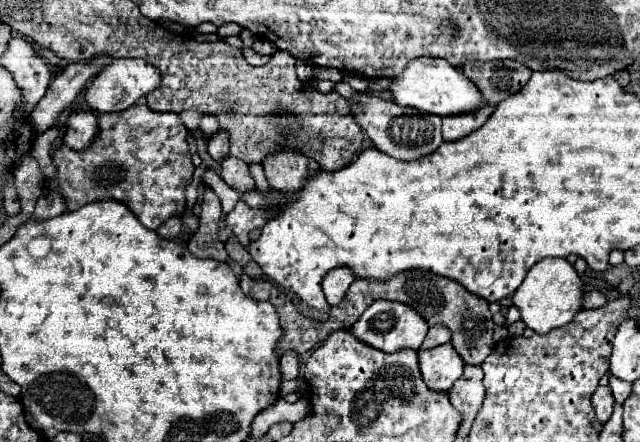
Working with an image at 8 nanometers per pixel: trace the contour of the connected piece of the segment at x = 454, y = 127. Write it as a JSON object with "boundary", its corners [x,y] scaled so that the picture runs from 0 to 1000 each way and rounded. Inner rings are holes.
{"boundary":[[[756,240],[750,253],[731,253],[731,258],[716,258],[716,262],[694,267],[691,271],[694,317],[697,321],[713,321],[713,317],[722,317],[731,303],[744,299],[763,271],[766,249],[769,249],[769,240]],[[756,249],[763,249],[763,253],[756,253]]]}

